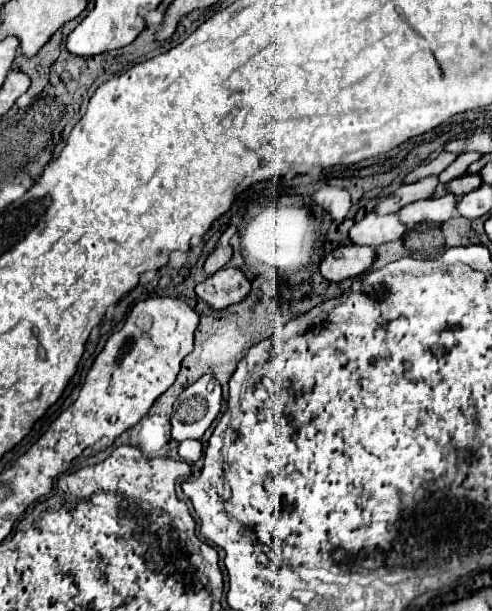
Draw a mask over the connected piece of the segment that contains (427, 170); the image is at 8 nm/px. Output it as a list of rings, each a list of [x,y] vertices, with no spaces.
[[[441,152],[435,160],[431,160],[429,164],[423,164],[423,166],[417,166],[413,172],[409,172],[405,178],[403,178],[403,184],[411,184],[411,182],[417,182],[425,176],[431,176],[431,174],[441,174],[453,160],[457,158],[457,154],[449,154],[449,152]]]

